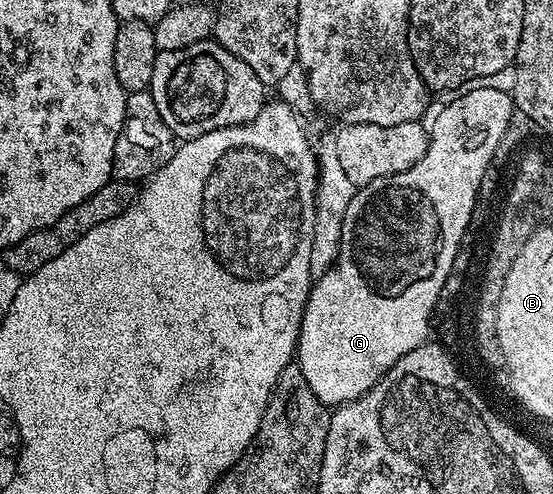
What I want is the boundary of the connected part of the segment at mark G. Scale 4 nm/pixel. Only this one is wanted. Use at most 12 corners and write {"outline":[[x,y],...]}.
{"outline":[[482,88],[356,188],[297,364],[355,401],[427,329],[513,123]]}

